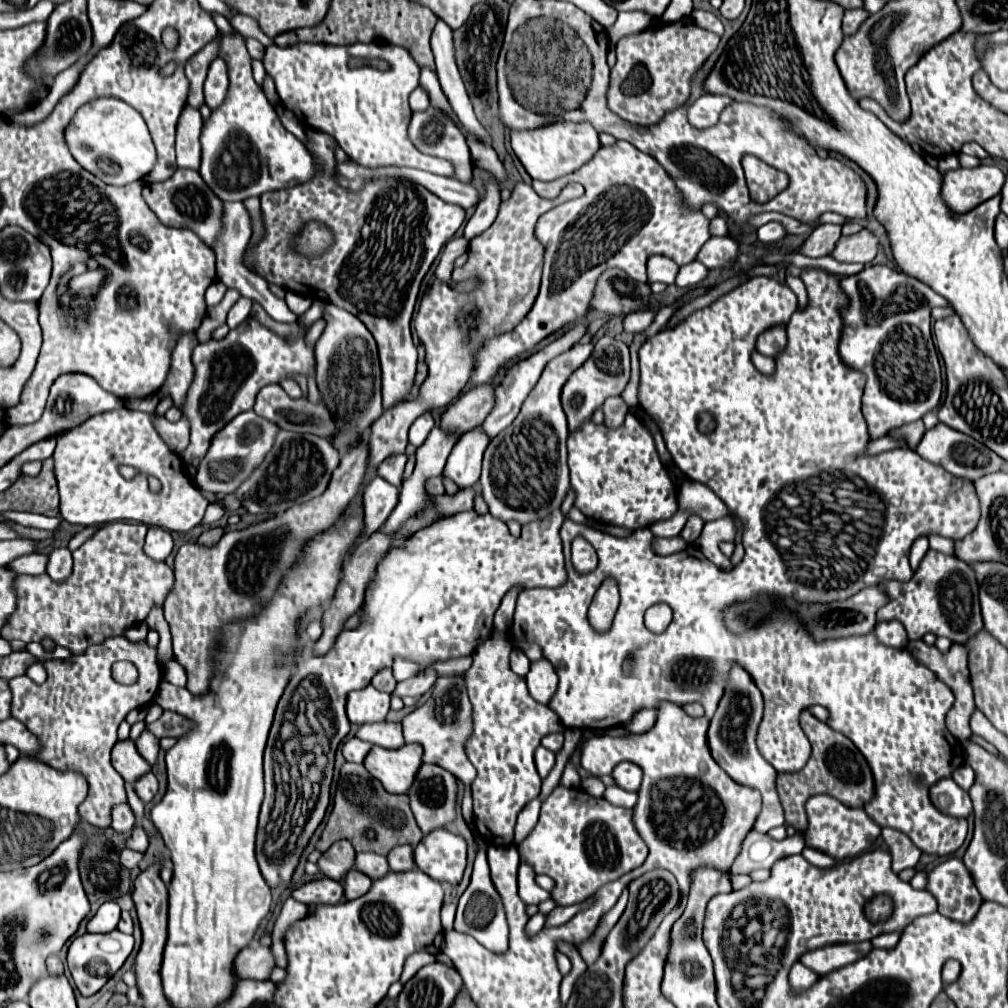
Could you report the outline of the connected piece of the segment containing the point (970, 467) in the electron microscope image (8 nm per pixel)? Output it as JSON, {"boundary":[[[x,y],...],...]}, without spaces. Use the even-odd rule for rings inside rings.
{"boundary":[[[938,422],[934,428],[930,428],[930,430],[924,432],[920,444],[916,446],[916,452],[924,460],[942,466],[950,474],[960,476],[960,478],[970,478],[970,480],[978,480],[984,474],[998,472],[1002,468],[1002,464],[1004,464],[1004,460],[998,454],[994,454],[990,448],[986,448],[984,444],[976,442],[974,438],[970,438],[970,436],[966,436],[966,434],[962,434],[962,432],[946,426],[946,424],[942,424],[942,422]]]}

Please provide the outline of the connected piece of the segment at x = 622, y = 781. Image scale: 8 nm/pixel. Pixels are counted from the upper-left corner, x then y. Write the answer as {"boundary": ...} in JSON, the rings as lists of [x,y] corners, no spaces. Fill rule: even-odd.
{"boundary":[[[620,762],[612,774],[610,774],[616,782],[616,786],[628,790],[628,792],[636,792],[640,788],[640,782],[642,782],[642,770],[632,764],[632,762]]]}

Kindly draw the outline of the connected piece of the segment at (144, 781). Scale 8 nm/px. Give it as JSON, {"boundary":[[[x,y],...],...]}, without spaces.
{"boundary":[[[148,772],[148,774],[144,774],[142,778],[136,780],[134,788],[136,788],[136,794],[140,796],[142,802],[150,802],[154,798],[154,794],[158,792],[158,780],[152,772]]]}

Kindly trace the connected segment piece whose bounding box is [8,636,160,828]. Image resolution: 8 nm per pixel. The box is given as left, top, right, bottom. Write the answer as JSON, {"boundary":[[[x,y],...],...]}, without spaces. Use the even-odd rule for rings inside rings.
{"boundary":[[[114,636],[106,638],[98,646],[90,646],[84,654],[80,656],[70,656],[66,660],[46,660],[46,682],[44,684],[34,684],[28,676],[16,676],[10,680],[10,690],[12,690],[12,718],[20,720],[36,738],[40,744],[40,750],[36,754],[30,754],[32,758],[50,764],[56,770],[76,770],[86,776],[88,780],[88,796],[80,806],[80,816],[92,826],[98,828],[108,828],[112,822],[112,806],[126,802],[126,792],[124,792],[124,778],[112,768],[110,764],[110,750],[118,742],[116,730],[118,724],[126,718],[126,714],[134,708],[140,708],[148,704],[158,690],[160,684],[160,664],[156,662],[156,648],[150,648],[146,642],[130,642],[124,636]],[[118,660],[130,660],[138,668],[138,682],[132,686],[122,686],[116,684],[112,678],[112,664]]]}

